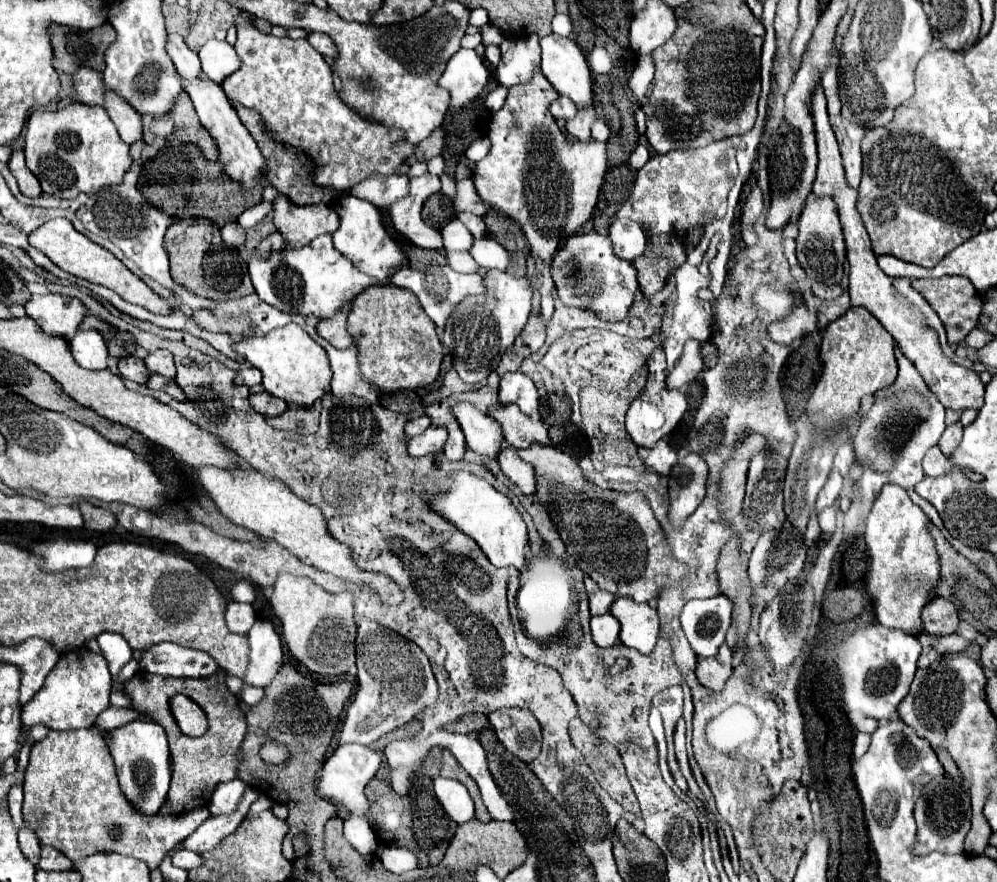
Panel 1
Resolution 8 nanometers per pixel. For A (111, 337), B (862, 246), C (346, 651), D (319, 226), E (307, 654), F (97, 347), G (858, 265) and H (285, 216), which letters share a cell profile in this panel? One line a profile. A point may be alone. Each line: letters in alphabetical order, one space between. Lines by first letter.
A
B G
C E
D H
F

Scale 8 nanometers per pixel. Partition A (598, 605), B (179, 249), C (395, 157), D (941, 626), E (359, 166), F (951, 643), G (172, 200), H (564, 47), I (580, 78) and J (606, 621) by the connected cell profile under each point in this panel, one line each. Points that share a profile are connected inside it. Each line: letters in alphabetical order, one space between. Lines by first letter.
A
B
C E
D
F
G
H I
J

